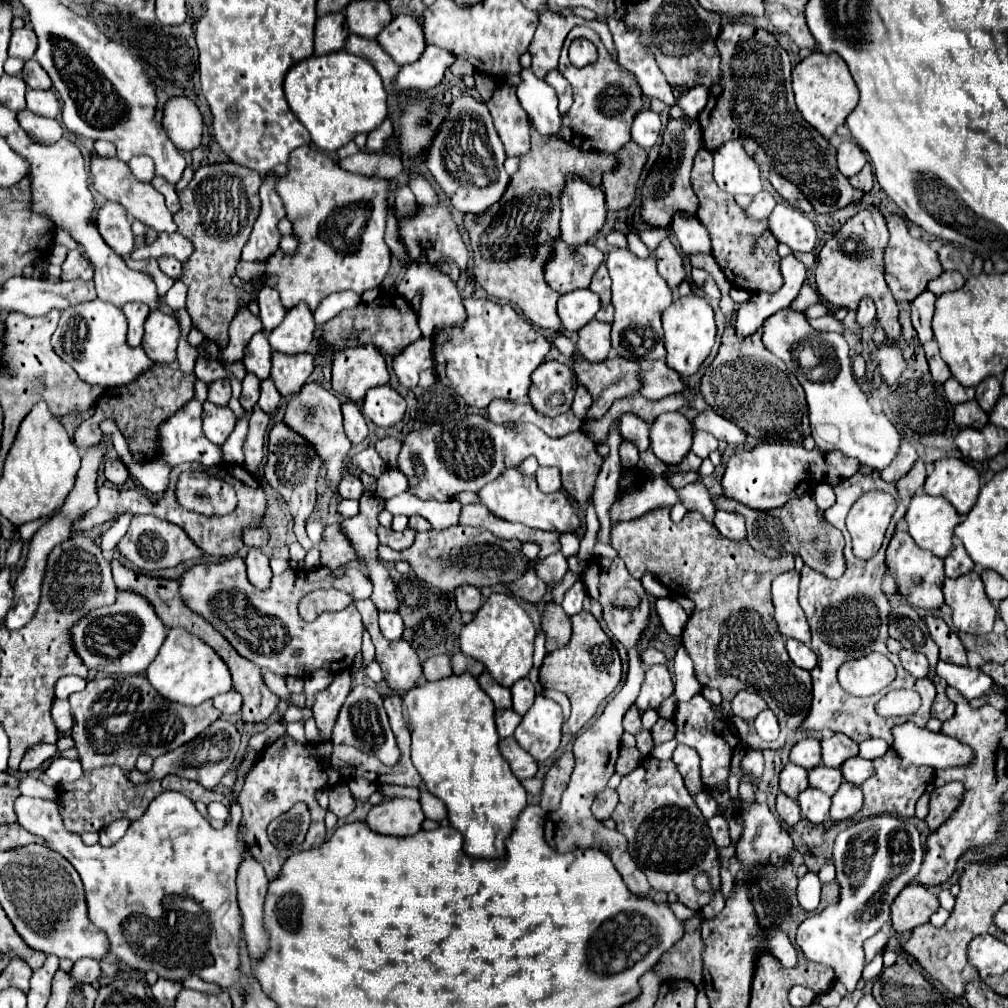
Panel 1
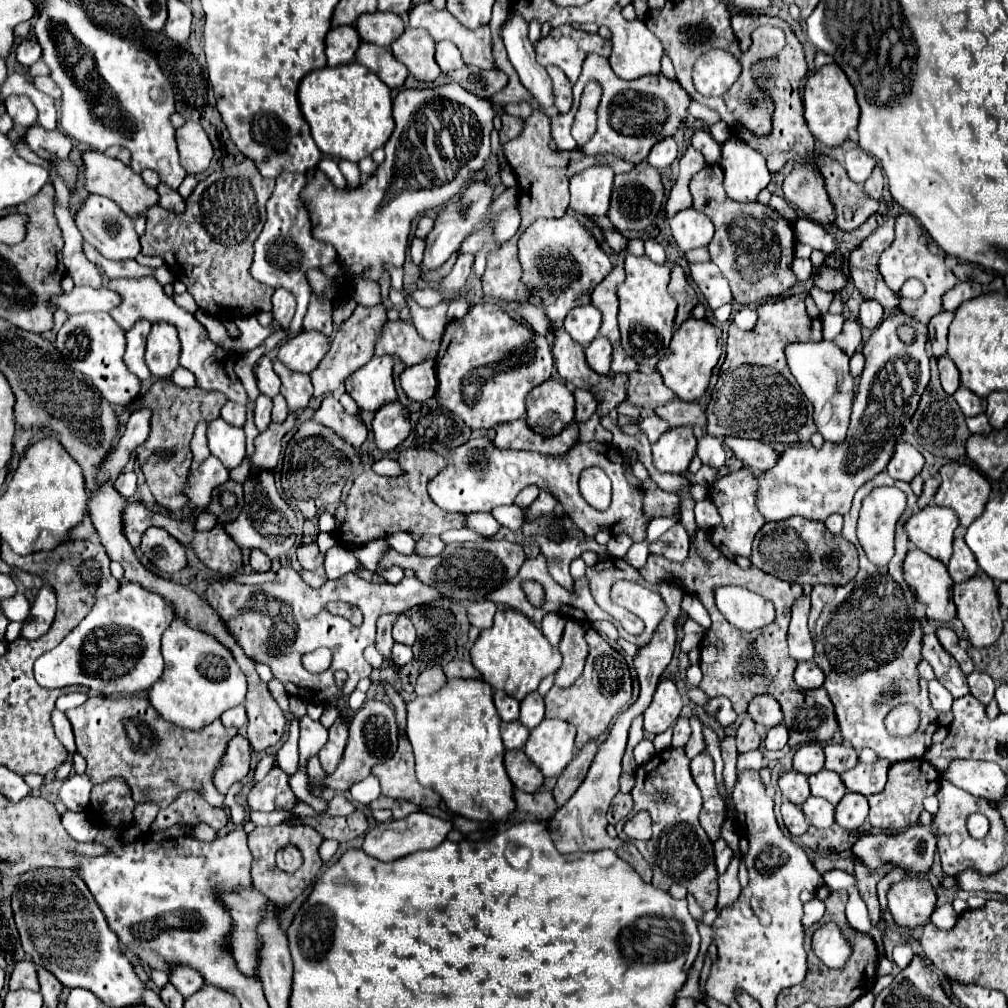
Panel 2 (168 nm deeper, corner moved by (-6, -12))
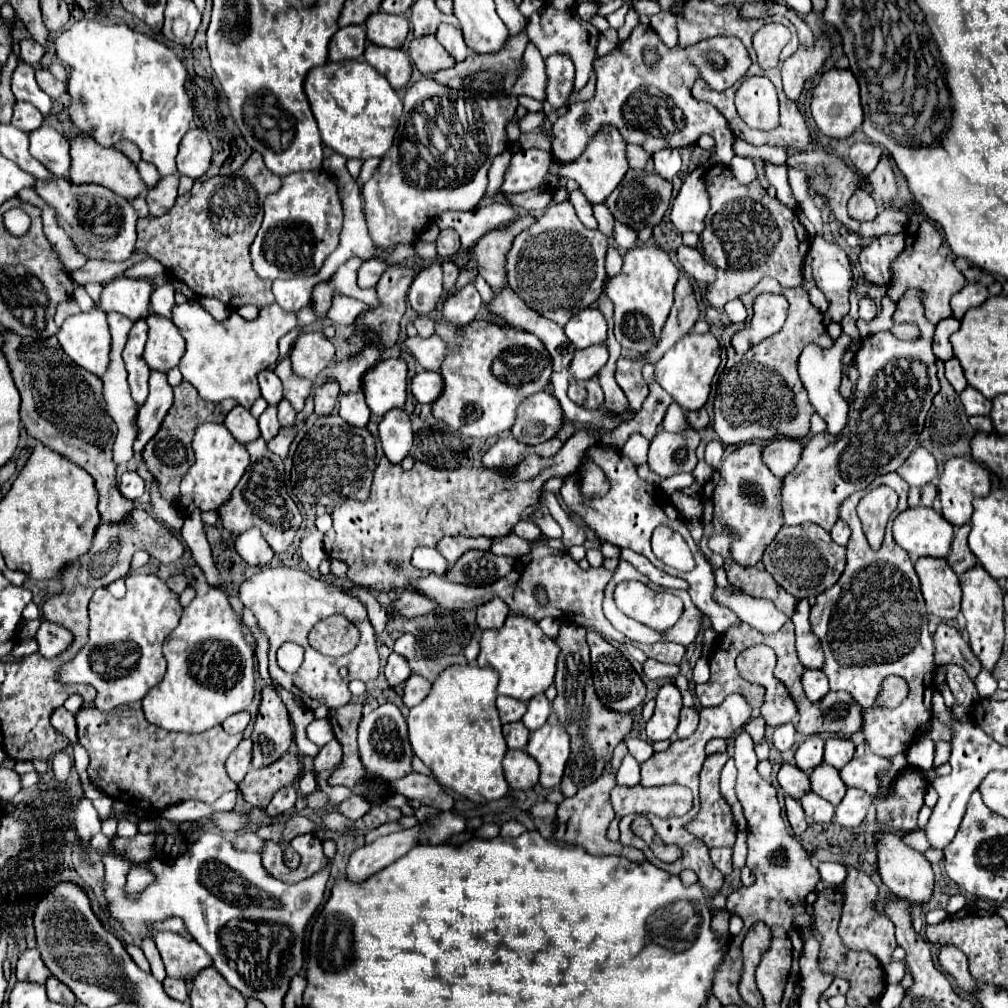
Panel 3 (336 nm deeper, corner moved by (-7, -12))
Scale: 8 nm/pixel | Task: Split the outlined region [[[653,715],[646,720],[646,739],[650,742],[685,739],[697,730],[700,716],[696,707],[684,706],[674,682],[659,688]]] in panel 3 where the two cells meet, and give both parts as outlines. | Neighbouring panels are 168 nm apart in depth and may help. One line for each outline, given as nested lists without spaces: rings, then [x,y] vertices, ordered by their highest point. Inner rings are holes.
[[[668,682],[659,688],[653,715],[646,720],[646,739],[650,742],[675,739],[680,720],[680,711],[684,706],[682,695],[674,682]]]
[[[682,707],[675,738],[685,739],[697,730],[700,716],[696,707]]]

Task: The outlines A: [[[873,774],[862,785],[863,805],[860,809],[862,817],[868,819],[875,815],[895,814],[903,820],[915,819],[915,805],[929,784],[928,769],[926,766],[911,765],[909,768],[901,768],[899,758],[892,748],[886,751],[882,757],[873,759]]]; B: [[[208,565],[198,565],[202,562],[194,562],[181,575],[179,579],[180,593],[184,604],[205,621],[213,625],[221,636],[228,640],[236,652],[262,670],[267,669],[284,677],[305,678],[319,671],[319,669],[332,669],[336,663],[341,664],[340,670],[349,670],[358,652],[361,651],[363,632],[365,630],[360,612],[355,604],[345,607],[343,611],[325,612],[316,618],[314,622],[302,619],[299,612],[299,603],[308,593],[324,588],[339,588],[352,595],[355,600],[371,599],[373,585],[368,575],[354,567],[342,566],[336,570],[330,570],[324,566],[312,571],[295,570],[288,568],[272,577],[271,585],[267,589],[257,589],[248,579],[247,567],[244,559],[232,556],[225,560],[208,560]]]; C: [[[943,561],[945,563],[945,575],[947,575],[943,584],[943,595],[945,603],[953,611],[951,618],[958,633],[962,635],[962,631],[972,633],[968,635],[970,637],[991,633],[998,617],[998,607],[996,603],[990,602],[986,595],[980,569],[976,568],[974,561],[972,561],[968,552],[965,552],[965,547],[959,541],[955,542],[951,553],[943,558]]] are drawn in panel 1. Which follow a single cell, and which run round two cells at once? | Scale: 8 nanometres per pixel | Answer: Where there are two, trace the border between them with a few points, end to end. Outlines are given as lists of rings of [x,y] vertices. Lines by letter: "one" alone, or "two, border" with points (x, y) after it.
A: one
B: one
C: two, border (976, 568), (964, 574), (947, 578)

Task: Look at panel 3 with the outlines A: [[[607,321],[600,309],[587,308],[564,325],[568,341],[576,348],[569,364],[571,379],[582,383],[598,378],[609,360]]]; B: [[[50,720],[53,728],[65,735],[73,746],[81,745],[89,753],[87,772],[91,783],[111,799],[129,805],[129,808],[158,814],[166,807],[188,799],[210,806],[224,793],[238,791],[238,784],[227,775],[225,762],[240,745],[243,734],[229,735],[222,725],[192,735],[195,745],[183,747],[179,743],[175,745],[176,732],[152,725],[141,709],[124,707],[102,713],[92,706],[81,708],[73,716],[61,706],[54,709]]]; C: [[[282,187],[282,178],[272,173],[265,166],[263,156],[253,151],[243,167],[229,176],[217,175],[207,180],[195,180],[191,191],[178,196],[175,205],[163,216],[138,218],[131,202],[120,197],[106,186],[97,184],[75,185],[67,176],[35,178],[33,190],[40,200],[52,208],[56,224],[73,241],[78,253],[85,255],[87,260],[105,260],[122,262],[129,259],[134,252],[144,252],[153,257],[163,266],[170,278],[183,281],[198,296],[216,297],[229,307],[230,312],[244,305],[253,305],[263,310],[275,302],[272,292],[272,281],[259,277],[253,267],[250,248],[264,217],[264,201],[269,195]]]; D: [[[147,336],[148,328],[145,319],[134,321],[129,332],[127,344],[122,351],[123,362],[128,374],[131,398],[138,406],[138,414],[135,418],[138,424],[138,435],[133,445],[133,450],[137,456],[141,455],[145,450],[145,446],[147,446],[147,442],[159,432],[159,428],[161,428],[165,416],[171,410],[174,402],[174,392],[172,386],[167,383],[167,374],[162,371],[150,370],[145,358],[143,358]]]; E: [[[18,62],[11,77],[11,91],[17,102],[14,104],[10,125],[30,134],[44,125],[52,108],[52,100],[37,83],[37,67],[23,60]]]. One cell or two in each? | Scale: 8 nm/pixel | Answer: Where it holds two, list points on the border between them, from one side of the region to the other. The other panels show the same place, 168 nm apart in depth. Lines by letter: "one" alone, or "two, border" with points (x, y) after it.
A: two, border (605, 344), (592, 344), (576, 350)
B: two, border (76, 716), (77, 730), (78, 743)
C: two, border (138, 218), (135, 224), (136, 238), (134, 251)
D: two, border (150, 370), (147, 379), (147, 396), (144, 403), (138, 408)
E: two, border (17, 101), (22, 100), (31, 103), (46, 117)

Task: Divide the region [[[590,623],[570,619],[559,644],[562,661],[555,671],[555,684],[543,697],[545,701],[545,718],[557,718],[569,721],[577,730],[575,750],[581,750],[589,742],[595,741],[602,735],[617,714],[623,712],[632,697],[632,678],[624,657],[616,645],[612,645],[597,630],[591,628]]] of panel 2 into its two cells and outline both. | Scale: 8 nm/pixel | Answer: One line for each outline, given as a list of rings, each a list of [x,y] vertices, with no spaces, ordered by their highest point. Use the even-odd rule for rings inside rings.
[[[570,619],[559,644],[562,661],[555,671],[555,684],[557,687],[570,687],[582,675],[589,652],[585,641],[585,632],[590,623]]]
[[[589,628],[585,632],[589,652],[582,675],[570,687],[556,684],[543,697],[545,718],[569,721],[577,730],[575,750],[581,750],[589,742],[602,735],[617,714],[623,712],[632,697],[632,678],[624,657],[616,645],[612,645],[597,630]]]

